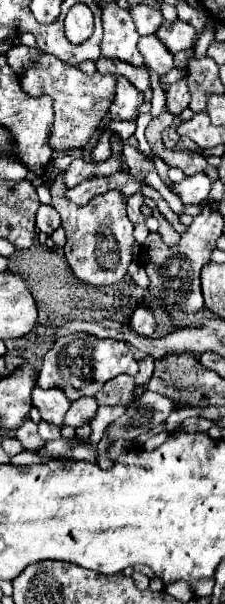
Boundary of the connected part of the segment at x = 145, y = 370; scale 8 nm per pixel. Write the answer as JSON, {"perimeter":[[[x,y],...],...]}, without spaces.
{"perimeter":[[[151,356],[141,358],[141,360],[139,360],[139,376],[135,378],[135,382],[137,382],[139,386],[145,386],[145,384],[149,382],[149,378],[153,376],[153,368],[155,368],[155,360],[153,360]]]}

